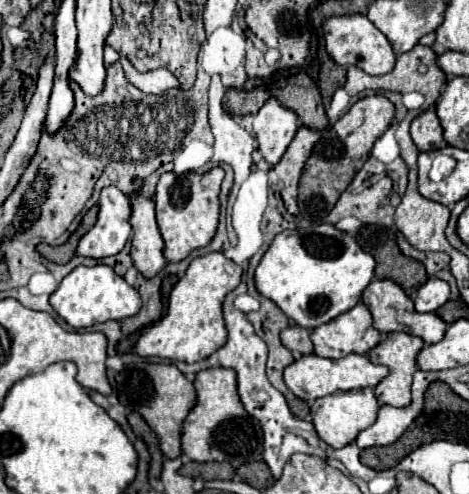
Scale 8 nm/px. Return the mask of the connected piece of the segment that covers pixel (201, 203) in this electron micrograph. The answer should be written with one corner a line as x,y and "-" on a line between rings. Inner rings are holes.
221,167
209,169
205,173
185,173
185,175
167,171
159,177
155,191
155,205
157,205
157,225
165,241
163,255
167,261
181,261
193,249
205,247
211,241
219,219
219,187
223,177
225,173

